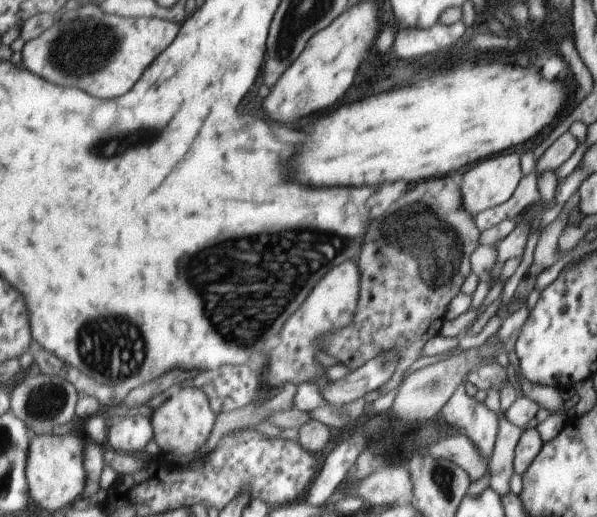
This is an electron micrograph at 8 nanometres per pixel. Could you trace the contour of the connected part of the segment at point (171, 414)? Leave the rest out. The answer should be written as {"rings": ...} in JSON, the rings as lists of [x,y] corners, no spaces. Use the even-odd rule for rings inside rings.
{"rings":[[[177,386],[171,391],[170,397],[151,413],[154,440],[162,456],[167,452],[177,456],[189,456],[209,440],[209,434],[216,427],[215,420],[218,415],[213,414],[213,410],[209,408],[209,400],[201,388]]]}

